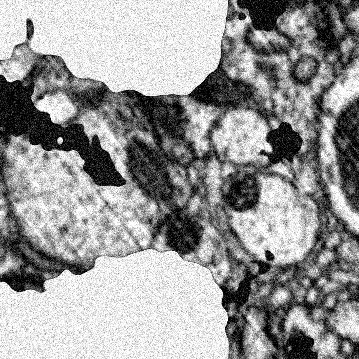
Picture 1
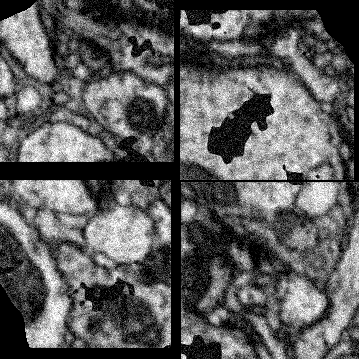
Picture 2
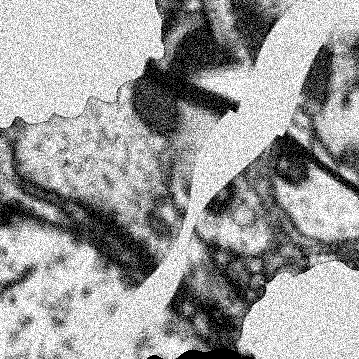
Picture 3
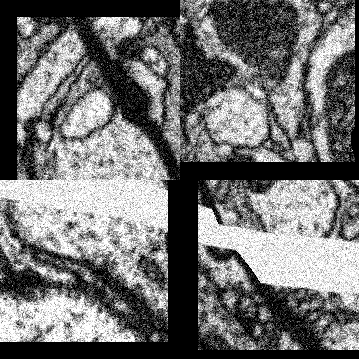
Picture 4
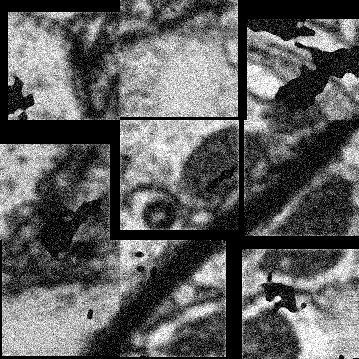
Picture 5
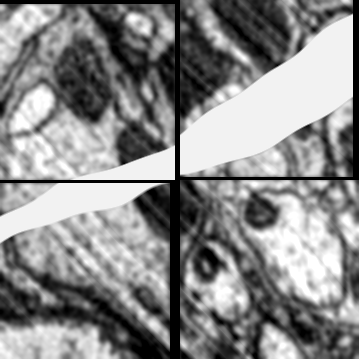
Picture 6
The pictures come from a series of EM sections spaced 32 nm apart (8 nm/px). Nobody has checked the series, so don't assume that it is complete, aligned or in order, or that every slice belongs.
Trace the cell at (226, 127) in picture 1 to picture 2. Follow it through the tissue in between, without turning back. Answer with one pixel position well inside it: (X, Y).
(124, 234)

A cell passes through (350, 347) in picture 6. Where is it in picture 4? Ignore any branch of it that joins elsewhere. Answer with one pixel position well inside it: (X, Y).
(327, 319)

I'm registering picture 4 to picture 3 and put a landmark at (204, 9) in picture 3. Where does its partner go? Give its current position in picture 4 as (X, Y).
(188, 24)

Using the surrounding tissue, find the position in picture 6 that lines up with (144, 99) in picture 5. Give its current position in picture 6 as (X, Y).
(76, 253)

